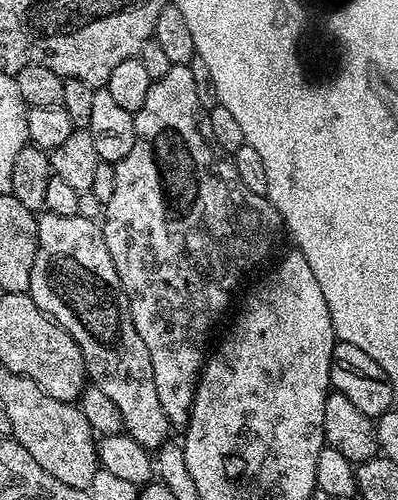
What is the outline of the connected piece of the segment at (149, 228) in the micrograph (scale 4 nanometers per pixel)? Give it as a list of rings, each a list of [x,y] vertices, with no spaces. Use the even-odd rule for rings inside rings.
[[[170,64],[169,70],[162,77],[158,76],[153,86],[147,91],[147,99],[143,107],[134,116],[135,147],[127,151],[124,159],[115,165],[115,191],[111,199],[104,202],[106,221],[101,225],[101,234],[105,236],[107,251],[111,251],[111,259],[115,263],[115,271],[119,271],[119,279],[123,283],[123,291],[129,300],[131,319],[135,323],[135,331],[139,339],[143,339],[147,347],[147,355],[151,355],[151,371],[155,375],[155,392],[159,395],[159,404],[163,406],[163,415],[167,415],[170,426],[183,427],[189,422],[189,408],[193,406],[193,393],[197,389],[197,379],[201,375],[201,367],[205,363],[205,333],[213,329],[213,324],[225,313],[229,305],[229,292],[237,285],[237,280],[248,271],[249,265],[261,265],[273,253],[277,245],[277,236],[283,233],[283,222],[279,211],[263,193],[247,191],[243,179],[239,179],[239,171],[235,171],[232,160],[222,155],[213,138],[209,136],[209,123],[206,106],[201,106],[201,93],[197,90],[197,77],[189,65]]]

